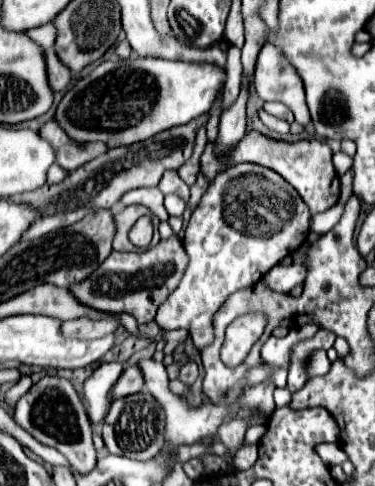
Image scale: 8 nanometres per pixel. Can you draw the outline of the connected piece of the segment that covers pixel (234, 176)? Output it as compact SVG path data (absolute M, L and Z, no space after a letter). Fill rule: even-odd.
M252 162L236 164L228 170L222 170L210 182L206 194L200 198L186 226L184 246L190 256L190 264L178 288L158 308L156 314L158 326L164 330L174 330L174 328L188 330L194 346L202 350L212 340L212 316L224 304L224 300L232 292L252 286L282 258L296 252L296 248L308 238L308 232L310 232L308 206L304 204L304 200L300 200L300 194L280 174Z

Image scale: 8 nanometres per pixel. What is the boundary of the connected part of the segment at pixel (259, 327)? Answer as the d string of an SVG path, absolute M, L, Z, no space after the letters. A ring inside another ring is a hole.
M248 312L238 316L226 330L226 344L224 344L224 364L226 366L240 366L244 364L246 356L250 354L252 346L258 342L266 328L268 316L262 312Z

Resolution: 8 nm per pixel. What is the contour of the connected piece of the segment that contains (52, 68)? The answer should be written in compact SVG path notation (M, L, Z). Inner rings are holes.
M44 48L44 60L46 60L48 84L52 86L54 92L62 92L70 82L70 70L64 68L64 64L60 64L54 48Z

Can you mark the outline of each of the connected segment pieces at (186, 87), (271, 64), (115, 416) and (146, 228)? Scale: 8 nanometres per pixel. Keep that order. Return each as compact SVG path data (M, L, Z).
M154 56L106 60L68 88L58 102L54 120L78 144L104 142L108 148L130 146L206 114L224 80L224 70L212 64L172 62Z
M266 42L254 72L254 86L264 102L284 102L296 116L296 122L306 126L310 112L304 98L304 84L296 68L288 62L280 48Z
M136 392L132 396L112 400L110 410L104 418L102 436L104 436L106 448L112 454L124 456L130 460L150 460L164 446L164 426L166 426L164 410L156 402L156 398L150 396L148 392Z
M142 216L134 228L130 230L130 240L136 244L136 246L148 246L150 240L152 240L152 222L148 216Z

